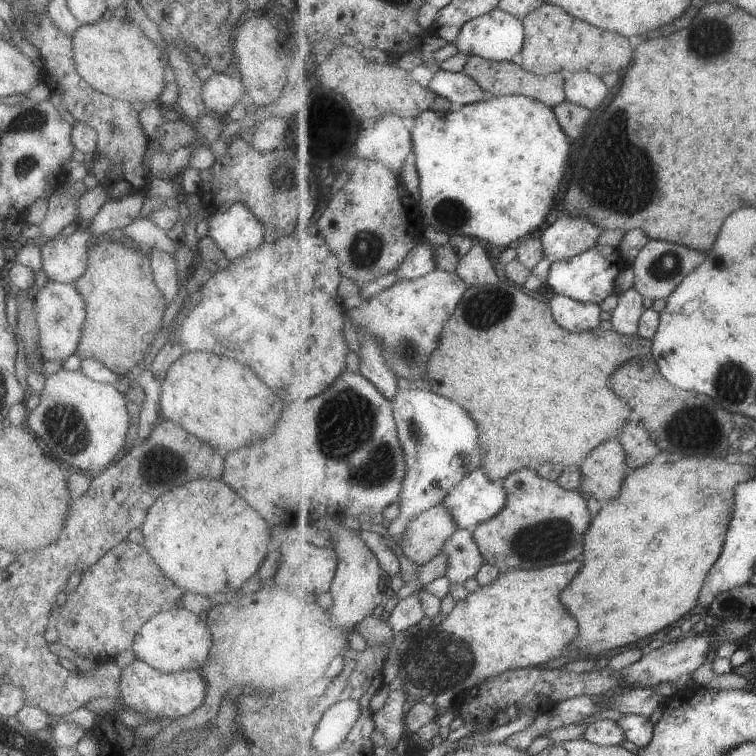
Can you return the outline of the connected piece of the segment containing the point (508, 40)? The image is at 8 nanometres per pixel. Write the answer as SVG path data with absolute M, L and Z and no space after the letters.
M495 9L479 18L469 20L461 34L455 40L455 46L461 53L477 55L487 60L510 61L517 53L522 52L525 46L525 28L523 20L504 10Z

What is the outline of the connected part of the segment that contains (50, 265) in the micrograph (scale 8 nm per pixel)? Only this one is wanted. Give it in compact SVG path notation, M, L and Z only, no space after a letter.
M76 229L70 236L59 234L40 242L41 266L47 279L58 283L77 280L85 272L91 240L87 229Z

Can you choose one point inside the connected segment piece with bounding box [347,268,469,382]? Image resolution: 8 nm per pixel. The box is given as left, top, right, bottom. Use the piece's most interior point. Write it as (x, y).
(407, 320)

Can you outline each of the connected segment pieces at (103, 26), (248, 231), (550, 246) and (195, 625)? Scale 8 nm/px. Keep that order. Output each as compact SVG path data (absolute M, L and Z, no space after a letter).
M119 13L105 16L88 25L80 24L72 34L72 58L77 74L93 90L127 102L141 100L141 102L145 102L146 106L157 104L159 94L169 78L165 74L165 61L162 60L161 50L143 34L135 23Z
M230 204L223 212L210 214L207 222L207 236L210 236L227 259L235 260L237 256L243 256L245 252L251 252L264 240L264 228L261 222L249 212L244 204Z
M558 216L540 236L543 243L544 256L551 260L552 263L573 258L597 245L599 236L603 232L605 232L605 228L597 226L587 216Z
M185 607L172 608L151 616L133 639L132 650L135 659L142 660L151 668L162 673L199 671L211 648L212 640L208 626L199 619L199 615L189 612Z

